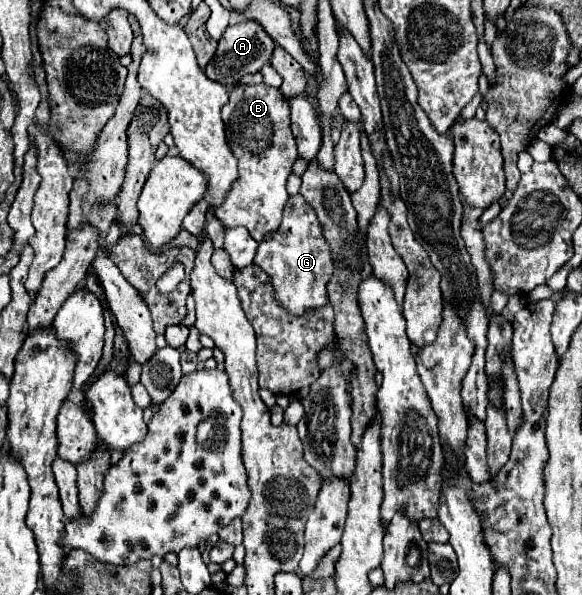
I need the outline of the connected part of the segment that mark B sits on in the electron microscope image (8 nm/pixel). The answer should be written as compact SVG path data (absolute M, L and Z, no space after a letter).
M236 84L230 90L230 102L222 108L222 120L226 124L228 144L238 158L240 176L238 176L238 182L234 182L226 202L216 210L216 216L222 220L226 228L244 226L256 242L262 242L262 238L270 234L270 230L276 230L278 222L282 220L282 206L286 204L286 198L288 198L286 178L290 176L292 164L298 158L296 142L290 132L290 110L288 110L286 96L282 96L278 88L270 88L266 84L254 84L254 86Z

